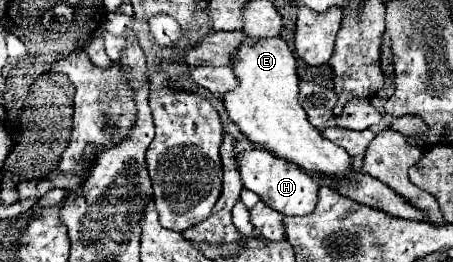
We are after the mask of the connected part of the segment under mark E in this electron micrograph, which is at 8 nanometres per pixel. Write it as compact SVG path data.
M245 36L231 60L237 86L225 92L223 104L231 122L259 148L297 164L303 170L343 178L353 172L349 154L337 144L325 140L321 132L307 122L305 110L299 106L299 76L295 58L283 38L251 38Z

